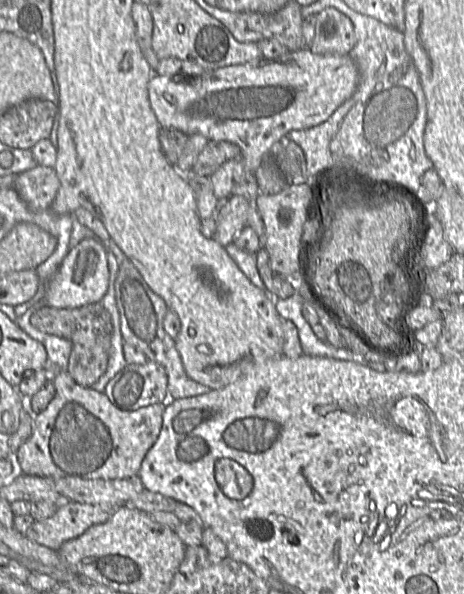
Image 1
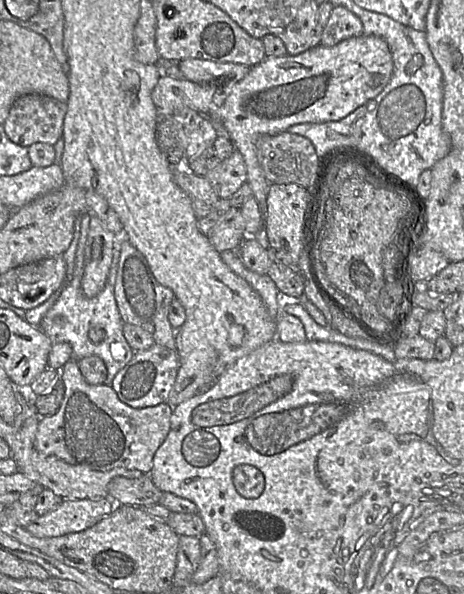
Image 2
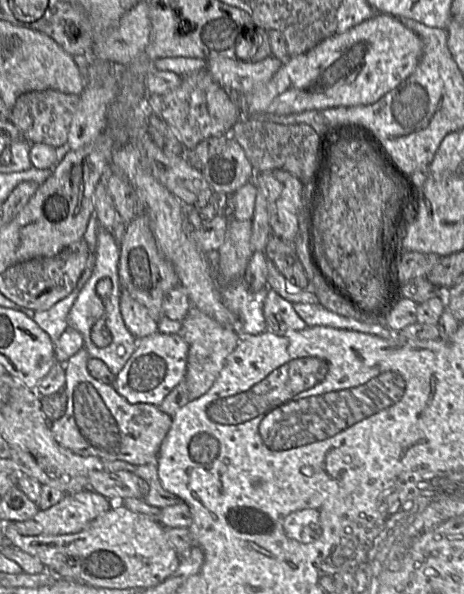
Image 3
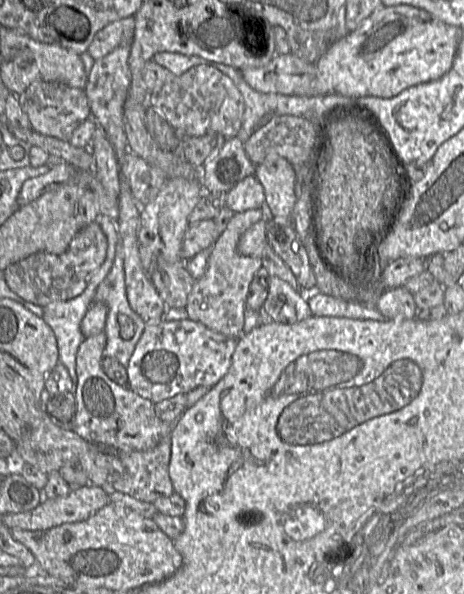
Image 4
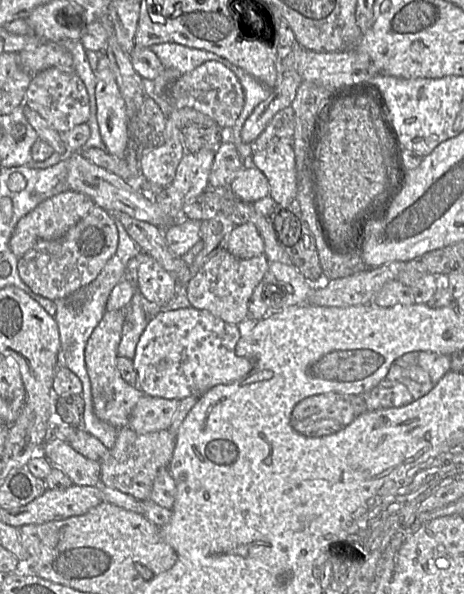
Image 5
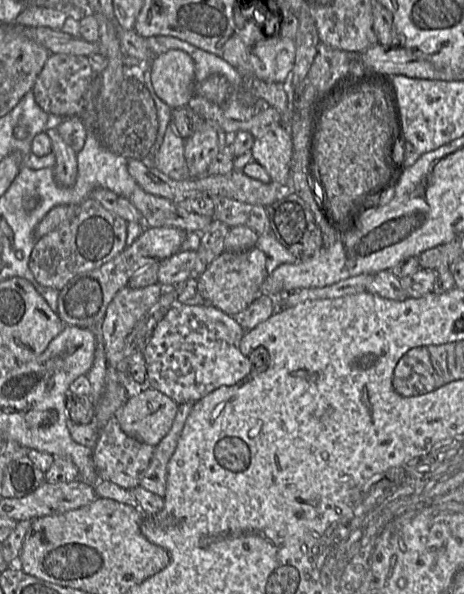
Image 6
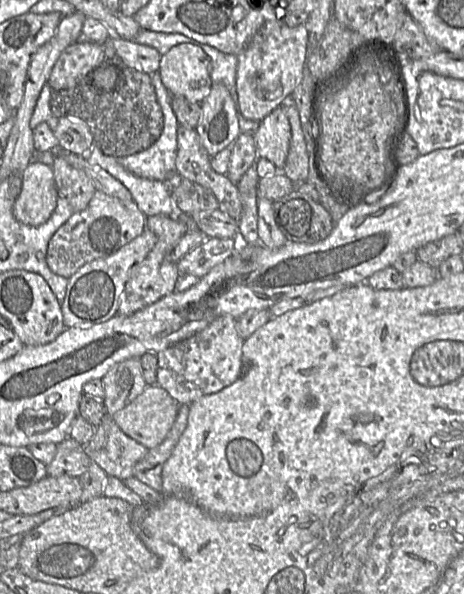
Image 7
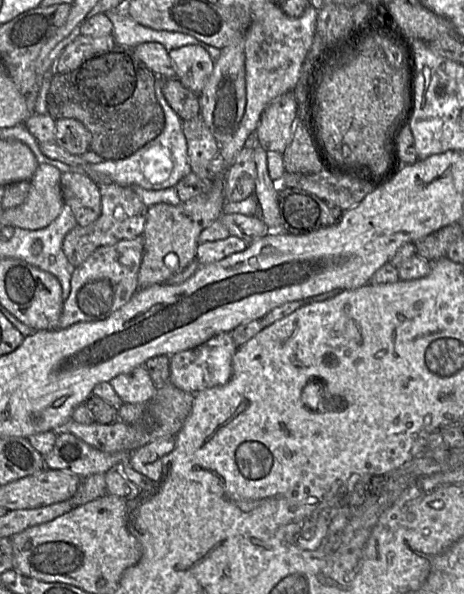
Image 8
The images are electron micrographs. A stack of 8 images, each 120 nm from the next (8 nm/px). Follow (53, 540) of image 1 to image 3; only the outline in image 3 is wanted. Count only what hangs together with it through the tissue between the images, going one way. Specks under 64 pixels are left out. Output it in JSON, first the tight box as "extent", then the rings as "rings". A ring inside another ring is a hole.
{"extent":[14,488,112,535],"rings":[[[91,488],[65,494],[57,504],[40,510],[30,519],[14,524],[23,535],[62,535],[77,533],[112,506],[111,500]]]}

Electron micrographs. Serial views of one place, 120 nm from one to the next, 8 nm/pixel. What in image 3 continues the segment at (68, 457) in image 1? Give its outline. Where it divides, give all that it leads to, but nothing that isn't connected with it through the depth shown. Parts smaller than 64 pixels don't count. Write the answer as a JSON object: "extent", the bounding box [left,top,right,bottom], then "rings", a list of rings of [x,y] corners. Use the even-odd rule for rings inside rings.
{"extent":[50,347,172,466],"rings":[[[82,347],[64,364],[68,401],[65,414],[50,423],[55,440],[81,456],[122,460],[135,466],[156,462],[172,417],[152,404],[132,404],[113,385],[95,379],[87,368],[89,359],[87,350]]]}

